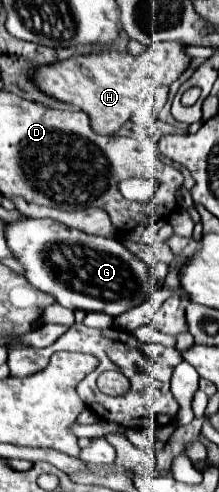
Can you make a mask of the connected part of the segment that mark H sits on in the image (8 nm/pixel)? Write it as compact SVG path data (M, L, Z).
M157 41L147 45L141 55L111 49L41 65L31 71L31 81L45 95L85 111L91 119L91 127L97 133L113 135L125 121L129 121L129 117L145 103L145 99L153 95L155 87L171 85L183 75L183 71L189 69L189 65L191 57L185 53L183 41Z

